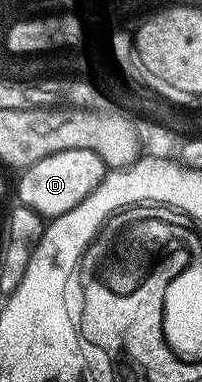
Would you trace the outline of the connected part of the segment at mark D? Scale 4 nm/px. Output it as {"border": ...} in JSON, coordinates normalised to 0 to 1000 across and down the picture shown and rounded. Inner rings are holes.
{"border":[[[317,393],[153,429],[89,471],[104,542],[153,545],[213,571],[262,571],[356,550],[525,463],[525,427],[455,393]]]}

